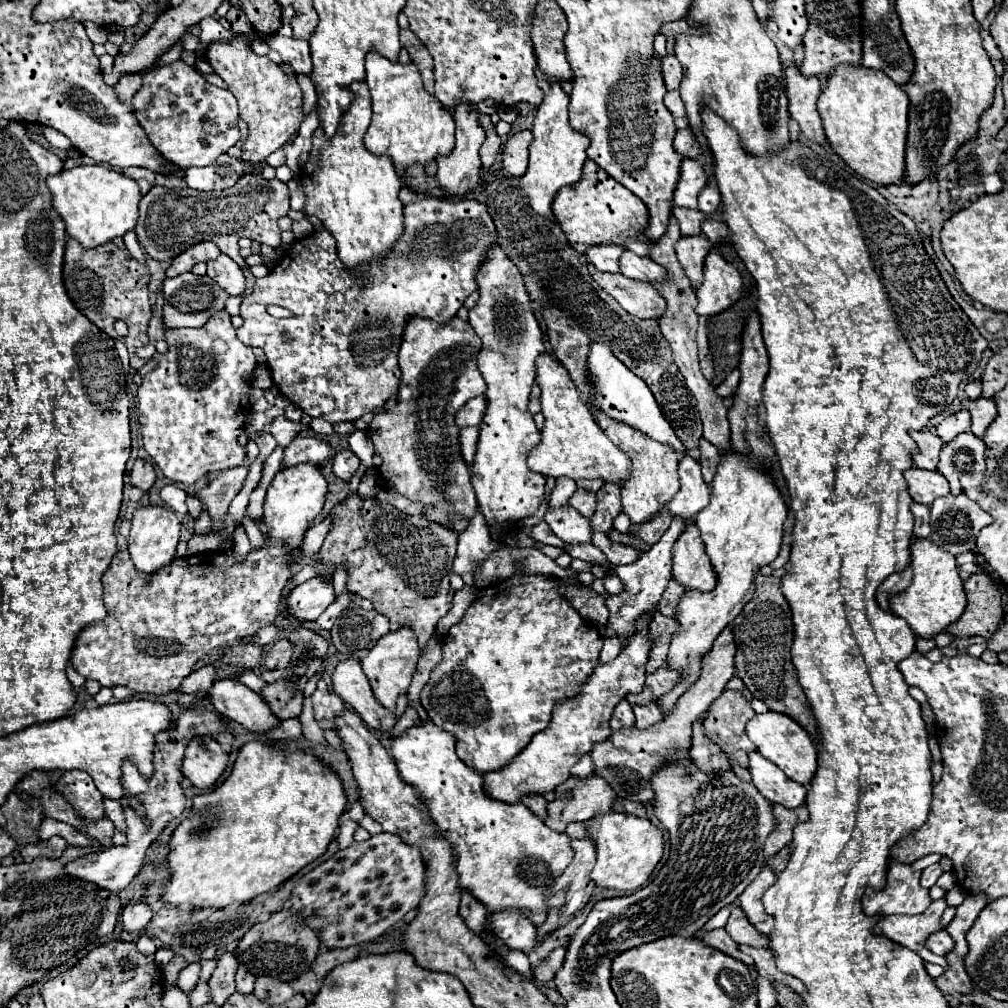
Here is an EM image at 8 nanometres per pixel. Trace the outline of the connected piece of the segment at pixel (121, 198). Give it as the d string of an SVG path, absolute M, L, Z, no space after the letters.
M74 166L48 176L48 188L52 190L54 210L64 218L68 236L76 238L84 248L96 248L126 232L134 230L138 220L138 202L142 192L136 180L106 166Z

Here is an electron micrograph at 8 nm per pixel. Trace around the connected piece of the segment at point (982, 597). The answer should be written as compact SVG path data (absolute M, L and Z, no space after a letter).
M984 572L972 574L964 582L964 590L968 596L966 610L954 624L950 624L950 628L946 628L946 632L954 638L982 636L984 640L990 640L1000 628L1004 614L1000 592Z

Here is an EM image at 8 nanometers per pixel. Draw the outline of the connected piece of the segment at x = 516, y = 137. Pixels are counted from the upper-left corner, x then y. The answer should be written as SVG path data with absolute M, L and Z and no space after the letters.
M514 132L502 150L502 166L512 176L522 176L528 168L528 146L532 142L532 132Z

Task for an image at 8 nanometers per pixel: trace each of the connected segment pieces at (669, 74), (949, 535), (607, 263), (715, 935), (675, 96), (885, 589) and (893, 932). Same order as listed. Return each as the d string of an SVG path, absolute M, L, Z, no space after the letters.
M666 56L662 60L662 78L664 78L666 90L678 90L682 82L682 66L678 64L676 56Z
M958 494L958 496L944 496L934 500L934 504L930 506L932 510L932 534L930 540L934 544L938 544L942 550L958 556L962 552L974 552L976 550L976 536L978 532L992 524L990 514L986 514L984 510L978 508L978 504L974 504L966 494Z
M600 244L600 246L590 246L586 250L586 258L600 270L600 272L618 272L618 258L622 254L620 244Z
M724 928L708 932L708 934L704 936L704 942L706 942L708 946L718 948L720 952L724 952L724 954L736 958L736 960L738 960L738 956L742 956L742 952L738 952L738 948L736 948L736 942L728 936L728 932L726 932Z
M668 92L668 94L664 96L664 104L666 104L666 108L672 112L674 118L682 118L682 116L686 114L684 102L682 102L682 98L680 98L678 92Z
M908 566L902 574L892 574L892 576L888 576L888 578L878 586L878 590L876 590L876 600L878 600L880 608L888 612L888 610L890 610L888 598L890 598L892 594L896 594L896 592L906 590L908 584L910 584L910 580L912 580L912 568L910 568L910 566Z
M940 898L940 900L932 902L928 906L928 910L922 914L890 915L882 918L882 922L876 924L874 932L878 932L880 936L884 936L896 944L902 944L902 946L914 950L916 954L922 956L924 962L934 962L934 964L946 968L948 962L942 956L936 956L926 948L926 938L932 932L940 930L938 922L940 922L940 916L944 910L946 910L946 900Z

